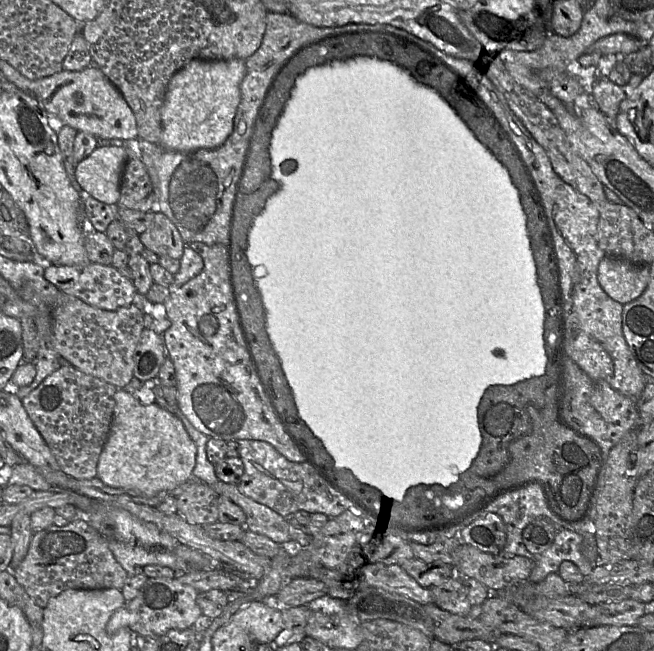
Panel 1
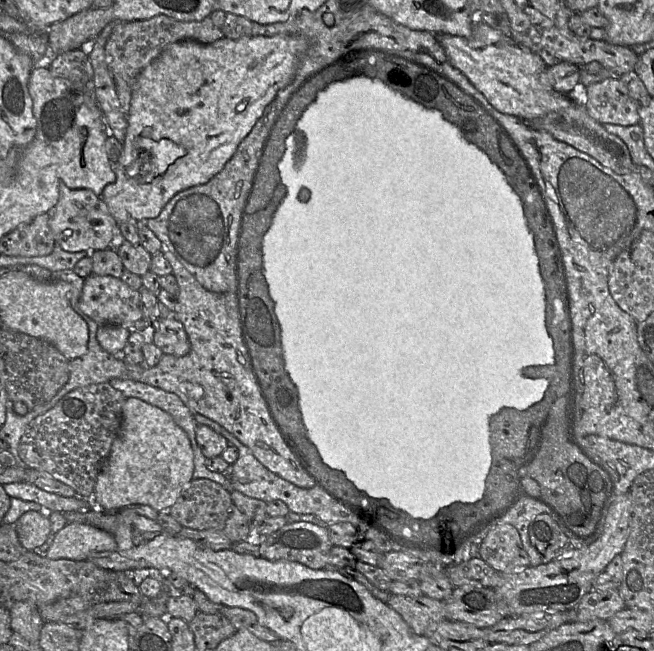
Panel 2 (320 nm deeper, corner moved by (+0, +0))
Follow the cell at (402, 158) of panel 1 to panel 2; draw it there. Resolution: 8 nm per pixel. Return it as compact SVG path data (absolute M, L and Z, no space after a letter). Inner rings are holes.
M357 77L357 78L352 78L352 79L349 79L349 80L346 80L346 81L344 81L344 82L338 82L338 83L334 83L334 84L332 84L332 85L330 85L330 86L329 86L329 87L328 87L328 88L327 88L327 89L326 89L326 90L324 90L324 91L322 91L322 92L319 92L319 93L318 93L318 96L317 96L317 99L316 99L316 101L315 101L315 102L314 102L314 103L313 103L313 104L311 104L311 105L310 105L310 106L309 106L309 107L308 107L308 108L307 108L307 109L306 109L306 111L305 111L305 112L304 112L304 114L303 114L303 116L302 116L302 117L301 117L301 119L300 119L300 120L299 120L299 121L298 121L298 123L297 123L297 127L296 127L296 129L295 129L295 131L294 131L294 132L293 132L293 133L292 133L292 134L291 134L291 135L297 135L297 136L298 136L298 138L299 138L299 139L301 139L301 140L303 140L303 138L306 138L306 139L307 139L307 158L306 158L306 161L305 161L305 164L304 164L304 166L303 166L303 167L302 167L302 168L301 168L301 170L300 170L300 171L299 171L299 172L298 172L298 173L296 173L296 172L295 172L295 171L294 171L294 169L293 169L293 155L292 155L292 153L291 153L291 154L290 154L290 153L287 153L287 152L285 152L285 154L284 154L284 156L283 156L283 159L282 159L282 160L281 160L281 162L280 162L280 164L279 164L279 170L280 170L280 173L281 173L281 178L282 178L282 181L283 181L283 183L284 183L284 184L285 184L285 185L286 185L286 187L287 187L287 189L288 189L288 192L287 192L287 195L286 195L286 198L285 198L285 199L284 199L284 200L283 200L283 202L282 202L282 203L281 203L281 205L280 205L280 206L279 206L279 208L278 208L278 210L277 210L277 212L276 212L276 215L275 215L275 217L274 217L274 219L273 219L273 223L272 223L272 225L271 225L271 227L270 227L270 229L269 229L269 231L268 231L268 232L267 232L267 234L266 234L266 235L265 235L265 237L264 237L264 241L263 241L263 263L264 263L264 274L265 274L265 277L266 277L266 280L267 280L267 282L268 282L268 285L269 285L269 291L270 291L270 295L271 295L271 297L272 297L272 299L273 299L273 301L274 301L274 311L275 311L275 315L276 315L276 317L277 317L277 319L278 319L278 322L279 322L279 324L280 324L280 328L281 328L281 340L282 340L282 346L283 346L283 351L284 351L284 356L285 356L285 366L286 366L286 369L287 369L287 371L288 371L288 372L289 372L289 375L290 375L290 377L291 377L291 379L292 379L292 380L293 380L293 382L294 382L294 383L295 383L295 384L296 384L296 386L297 386L297 388L298 388L298 392L299 392L299 401L300 401L300 408L301 408L301 410L302 410L302 415L303 415L303 421L304 421L304 424L305 424L305 426L306 426L306 429L307 429L307 432L308 432L308 436L309 436L309 438L310 438L310 440L311 440L311 441L312 441L312 442L313 442L313 443L314 443L314 444L315 444L315 445L316 445L316 446L317 446L317 448L318 448L318 451L319 451L319 453L320 453L320 454L321 454L321 456L322 456L322 459L323 459L323 461L324 461L324 462L325 462L325 463L326 463L326 464L328 464L328 465L329 465L329 466L330 466L330 467L332 467L332 468L336 468L336 469L340 469L340 470L342 470L342 471L343 471L343 472L344 472L344 473L345 473L345 475L346 475L346 476L347 476L347 477L348 477L348 478L349 478L349 479L350 479L350 480L351 480L351 481L352 481L352 482L353 482L353 483L354 483L354 484L355 484L355 485L356 485L356 486L357 486L357 487L358 487L358 488L359 488L359 489L361 489L361 490L363 490L363 491L365 491L365 492L367 492L367 493L368 493L368 494L369 494L369 495L371 495L371 496L373 496L373 497L375 497L375 498L386 498L386 499L387 499L387 500L389 500L389 501L390 501L390 503L392 503L392 504L393 504L393 505L394 505L394 506L395 506L395 507L397 507L397 508L400 508L400 509L402 509L402 510L405 510L405 511L407 511L407 512L408 512L408 513L409 513L409 514L411 514L411 515L412 515L412 516L413 516L413 517L417 517L417 518L422 518L422 519L429 519L429 518L431 518L431 517L433 517L433 516L434 516L434 515L435 515L435 514L436 514L436 513L437 513L437 512L438 512L438 510L439 510L439 509L441 509L441 508L442 508L442 507L445 507L445 506L447 506L447 505L449 505L449 504L451 504L451 503L453 503L453 502L456 502L456 501L462 501L462 502L474 502L474 501L476 501L476 500L478 500L478 499L479 499L479 498L480 498L480 497L481 497L481 495L482 495L482 493L483 493L483 490L484 490L484 483L485 483L485 479L486 479L486 476L487 476L487 473L488 473L488 471L489 471L489 468L490 468L490 465L491 465L491 454L490 454L490 444L489 444L489 418L490 418L490 416L492 416L492 415L493 415L493 414L494 414L494 413L496 413L496 412L497 412L497 411L498 411L498 410L500 410L500 409L501 409L501 408L502 408L502 407L513 407L513 408L516 408L516 409L525 409L525 408L527 408L527 407L529 407L529 406L530 406L530 405L532 405L532 404L533 404L533 403L535 403L535 402L537 402L537 401L538 401L538 400L540 400L540 398L541 398L541 397L542 397L542 396L543 396L543 393L544 393L544 391L545 391L545 389L547 389L547 387L548 387L548 384L549 384L549 380L547 380L547 379L527 379L527 378L523 378L523 377L522 377L522 376L521 376L521 375L520 375L520 370L521 370L521 368L523 368L523 367L524 367L524 366L526 366L526 365L529 365L529 364L552 364L552 363L553 363L553 362L554 362L554 351L553 351L553 347L552 347L552 340L551 340L551 338L550 338L550 337L549 337L549 336L548 336L548 334L547 334L547 331L546 331L546 328L545 328L545 325L544 325L544 301L543 301L543 284L542 284L542 279L541 279L541 277L540 277L540 274L539 274L539 271L538 271L538 265L537 265L537 258L536 258L536 255L535 255L535 253L534 253L534 250L533 250L533 241L532 241L532 237L531 237L531 235L530 235L530 233L529 233L529 232L528 232L528 229L527 229L527 227L526 227L526 224L525 224L525 221L524 221L524 216L523 216L523 213L522 213L522 207L521 207L521 203L520 203L520 200L519 200L519 198L518 198L518 197L517 197L517 196L516 196L516 194L515 194L515 193L514 193L514 192L513 192L513 191L512 191L512 189L511 189L511 188L510 188L510 186L509 186L509 185L508 185L508 183L507 183L507 182L506 182L506 179L505 179L505 177L504 177L504 175L503 175L503 174L502 174L502 172L501 172L501 171L500 171L500 170L499 170L499 169L498 169L498 167L497 167L497 166L496 166L496 165L494 165L494 164L493 164L493 163L491 163L491 162L490 162L490 160L489 160L489 159L488 159L488 157L487 157L487 156L486 156L486 155L485 155L485 154L484 154L484 153L483 153L483 152L481 152L481 151L480 151L480 150L479 150L479 149L478 149L478 148L477 148L477 147L475 147L475 146L474 146L474 145L472 145L472 144L470 144L470 143L468 143L468 142L467 142L467 141L466 141L466 140L465 140L465 139L464 139L464 138L463 138L463 136L462 136L462 134L461 134L461 132L460 132L460 131L459 131L459 129L458 129L458 128L457 128L457 127L456 127L456 126L454 126L454 125L453 125L453 124L451 124L451 123L450 123L450 122L448 122L448 121L446 121L446 120L445 120L445 119L444 119L444 118L443 118L443 116L442 116L442 114L441 114L441 113L440 113L440 112L439 112L439 111L438 111L438 110L435 110L435 109L428 109L428 108L425 108L425 107L424 107L424 106L422 106L422 105L420 105L420 104L418 104L418 103L416 103L416 102L414 102L414 101L413 101L413 100L411 100L411 99L409 99L409 98L405 98L405 97L404 97L404 96L402 96L402 95L401 95L401 94L400 94L400 93L399 93L399 92L396 92L396 91L394 91L394 90L392 90L392 89L390 89L390 88L389 88L389 87L387 87L387 86L386 86L386 85L385 85L385 84L383 84L383 83L382 83L382 82L380 82L380 81L378 81L378 80L371 80L371 79L369 79L369 78L366 78L366 77ZM301 187L307 187L307 188L309 188L309 189L310 189L310 190L311 190L311 199L310 199L310 201L309 201L309 202L308 202L308 203L300 203L300 202L299 202L299 201L298 201L298 199L297 199L297 194L298 194L298 191L299 191L299 189L300 189L300 188L301 188Z

